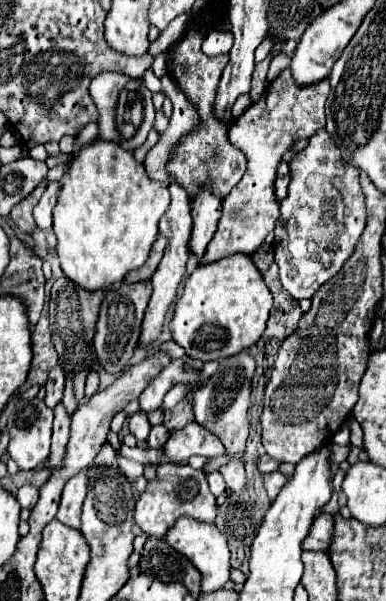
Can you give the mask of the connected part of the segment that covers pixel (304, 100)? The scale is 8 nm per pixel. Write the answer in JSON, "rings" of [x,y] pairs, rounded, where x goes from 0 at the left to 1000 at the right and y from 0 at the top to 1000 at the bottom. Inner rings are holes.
{"rings":[[[749,113],[712,130],[681,160],[655,170],[630,193],[604,200],[593,213],[593,236],[624,250],[640,263],[640,286],[619,300],[619,306],[593,319],[578,333],[578,359],[567,366],[567,379],[531,416],[531,433],[521,439],[541,439],[573,433],[598,423],[640,423],[650,426],[687,399],[687,393],[712,379],[723,366],[723,339],[712,336],[707,303],[718,273],[728,270],[733,253],[754,246],[754,240],[775,230],[806,230],[821,216],[842,213],[837,176],[852,156],[852,133],[832,133],[811,143],[769,146],[759,140]]]}

